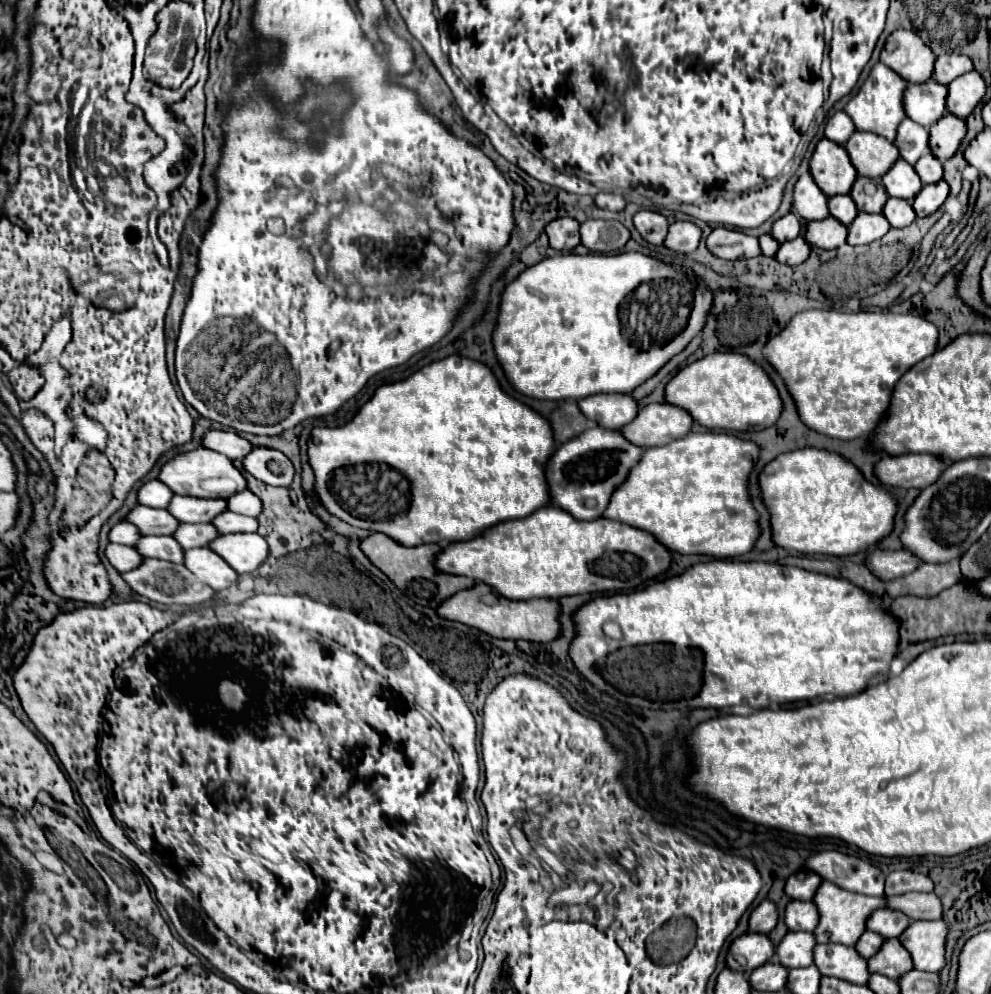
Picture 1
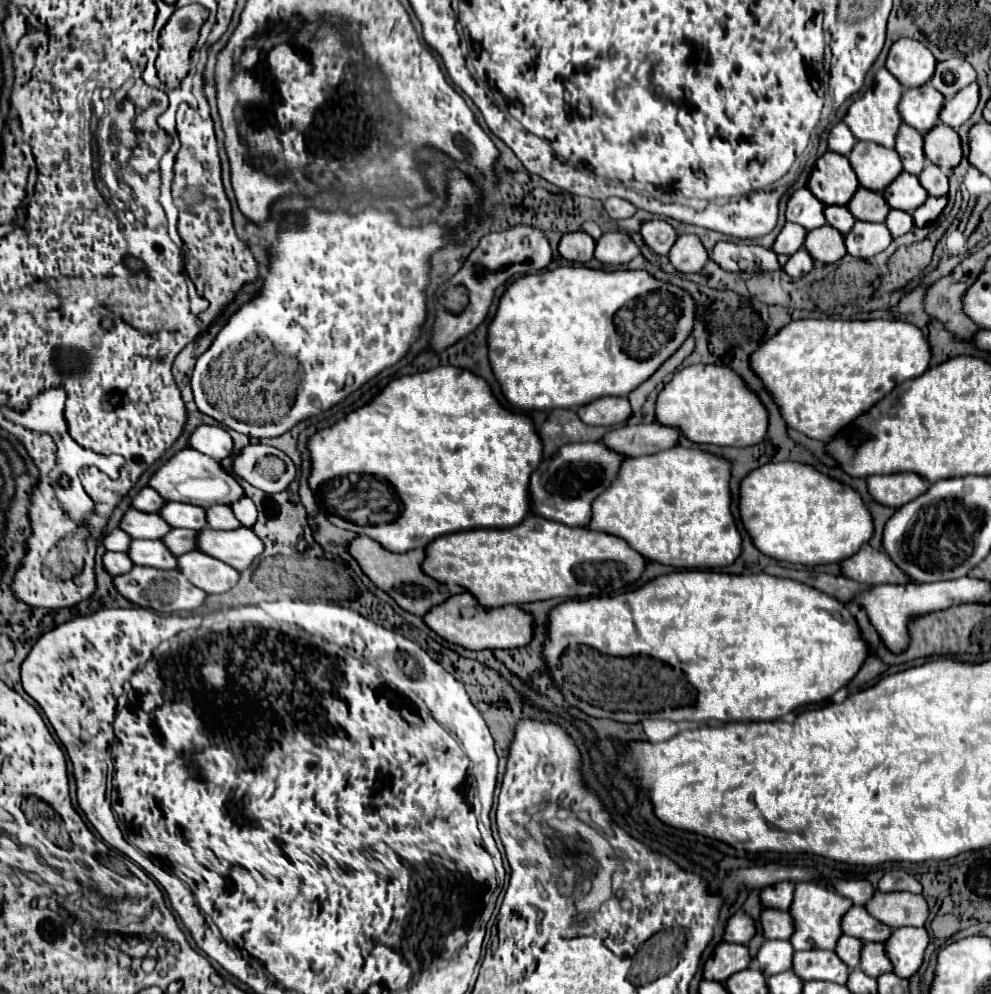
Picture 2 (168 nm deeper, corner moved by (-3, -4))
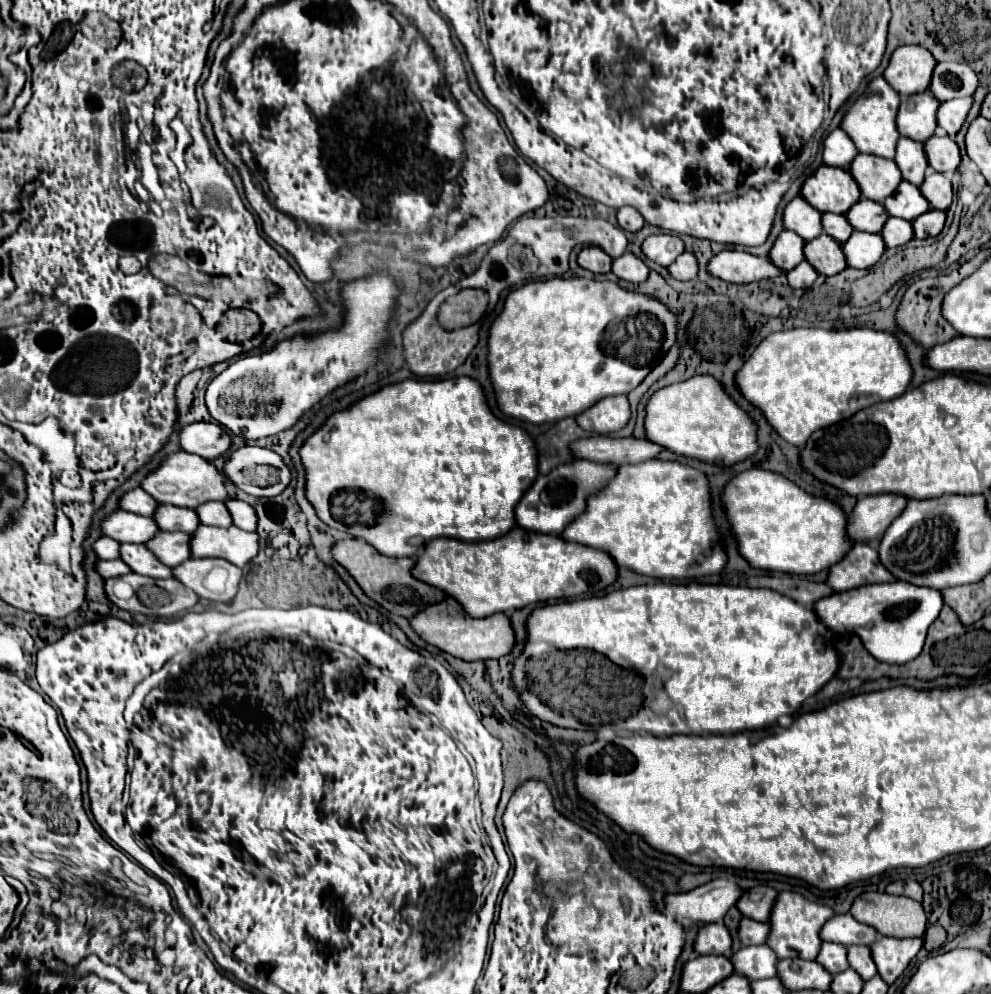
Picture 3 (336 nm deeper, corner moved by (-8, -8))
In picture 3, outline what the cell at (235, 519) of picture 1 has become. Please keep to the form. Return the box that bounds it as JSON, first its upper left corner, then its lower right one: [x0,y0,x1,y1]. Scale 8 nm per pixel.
[196,501,232,527]

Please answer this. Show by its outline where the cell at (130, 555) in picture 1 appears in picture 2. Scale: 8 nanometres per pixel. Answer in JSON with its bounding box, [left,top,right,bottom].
[103,551,133,577]

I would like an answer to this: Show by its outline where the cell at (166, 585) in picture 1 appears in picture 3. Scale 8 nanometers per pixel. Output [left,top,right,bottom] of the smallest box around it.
[106,573,198,617]

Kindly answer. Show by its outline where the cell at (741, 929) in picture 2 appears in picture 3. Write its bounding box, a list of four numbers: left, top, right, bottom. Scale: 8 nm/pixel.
[694,921,732,957]

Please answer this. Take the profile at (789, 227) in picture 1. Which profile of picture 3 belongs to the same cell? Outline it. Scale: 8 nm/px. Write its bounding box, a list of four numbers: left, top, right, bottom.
[770,231,806,269]

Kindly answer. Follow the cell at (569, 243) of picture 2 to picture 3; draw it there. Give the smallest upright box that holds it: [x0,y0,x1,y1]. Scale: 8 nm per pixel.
[578,247,612,273]

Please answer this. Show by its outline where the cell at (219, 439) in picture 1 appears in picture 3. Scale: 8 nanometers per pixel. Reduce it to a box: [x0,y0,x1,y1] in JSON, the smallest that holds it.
[180,423,232,461]

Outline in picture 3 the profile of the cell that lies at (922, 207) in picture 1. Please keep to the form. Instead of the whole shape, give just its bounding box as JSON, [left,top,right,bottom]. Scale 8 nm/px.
[912,209,946,239]

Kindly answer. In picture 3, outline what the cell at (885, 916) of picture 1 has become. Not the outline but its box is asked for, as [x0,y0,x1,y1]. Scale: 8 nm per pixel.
[822,913,878,945]

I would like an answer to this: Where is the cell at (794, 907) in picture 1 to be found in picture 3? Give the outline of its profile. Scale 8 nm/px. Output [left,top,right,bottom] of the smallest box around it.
[740,919,770,945]

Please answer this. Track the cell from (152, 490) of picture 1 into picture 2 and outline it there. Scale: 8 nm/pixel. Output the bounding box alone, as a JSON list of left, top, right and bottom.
[131,487,165,513]

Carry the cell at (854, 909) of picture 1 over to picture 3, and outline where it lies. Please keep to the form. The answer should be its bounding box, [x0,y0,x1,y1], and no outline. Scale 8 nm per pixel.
[766,891,836,961]

